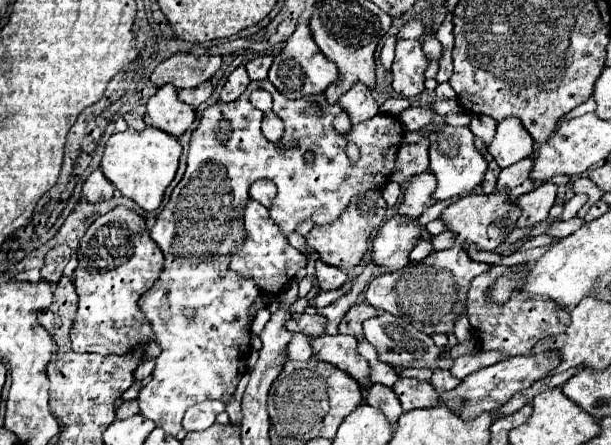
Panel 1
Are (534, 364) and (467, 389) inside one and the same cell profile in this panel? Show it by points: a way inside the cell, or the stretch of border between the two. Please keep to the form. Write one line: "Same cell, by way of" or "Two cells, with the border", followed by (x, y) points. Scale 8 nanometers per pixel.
Same cell, by way of (490, 372)

